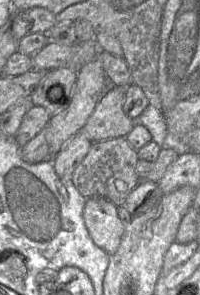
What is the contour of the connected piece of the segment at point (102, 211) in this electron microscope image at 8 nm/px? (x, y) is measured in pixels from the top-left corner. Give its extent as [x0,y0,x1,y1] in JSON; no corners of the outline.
[83,197,125,255]

